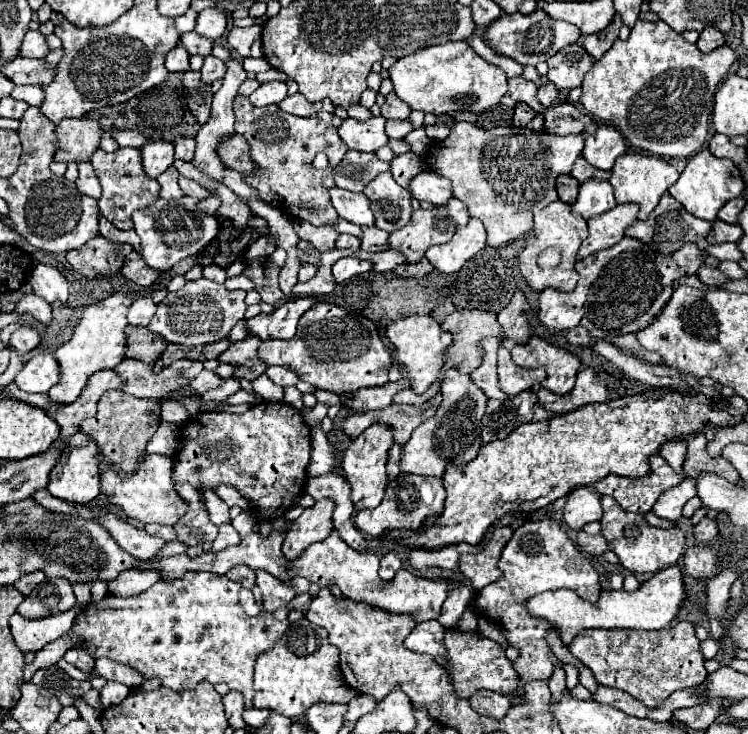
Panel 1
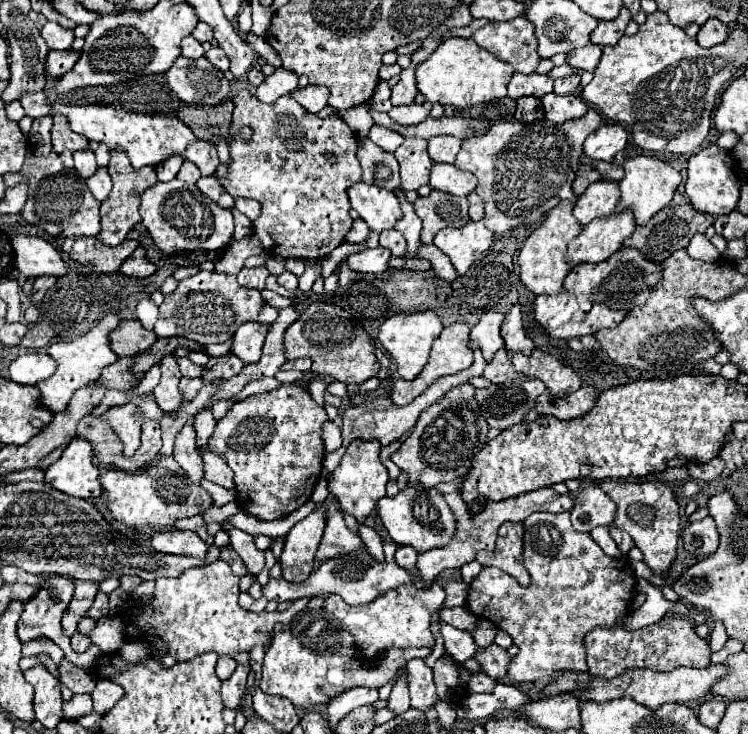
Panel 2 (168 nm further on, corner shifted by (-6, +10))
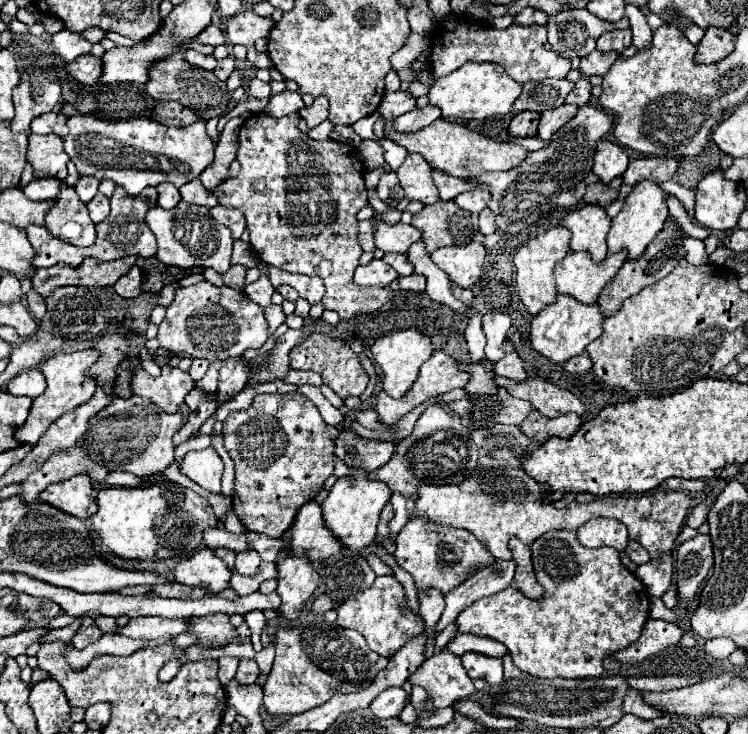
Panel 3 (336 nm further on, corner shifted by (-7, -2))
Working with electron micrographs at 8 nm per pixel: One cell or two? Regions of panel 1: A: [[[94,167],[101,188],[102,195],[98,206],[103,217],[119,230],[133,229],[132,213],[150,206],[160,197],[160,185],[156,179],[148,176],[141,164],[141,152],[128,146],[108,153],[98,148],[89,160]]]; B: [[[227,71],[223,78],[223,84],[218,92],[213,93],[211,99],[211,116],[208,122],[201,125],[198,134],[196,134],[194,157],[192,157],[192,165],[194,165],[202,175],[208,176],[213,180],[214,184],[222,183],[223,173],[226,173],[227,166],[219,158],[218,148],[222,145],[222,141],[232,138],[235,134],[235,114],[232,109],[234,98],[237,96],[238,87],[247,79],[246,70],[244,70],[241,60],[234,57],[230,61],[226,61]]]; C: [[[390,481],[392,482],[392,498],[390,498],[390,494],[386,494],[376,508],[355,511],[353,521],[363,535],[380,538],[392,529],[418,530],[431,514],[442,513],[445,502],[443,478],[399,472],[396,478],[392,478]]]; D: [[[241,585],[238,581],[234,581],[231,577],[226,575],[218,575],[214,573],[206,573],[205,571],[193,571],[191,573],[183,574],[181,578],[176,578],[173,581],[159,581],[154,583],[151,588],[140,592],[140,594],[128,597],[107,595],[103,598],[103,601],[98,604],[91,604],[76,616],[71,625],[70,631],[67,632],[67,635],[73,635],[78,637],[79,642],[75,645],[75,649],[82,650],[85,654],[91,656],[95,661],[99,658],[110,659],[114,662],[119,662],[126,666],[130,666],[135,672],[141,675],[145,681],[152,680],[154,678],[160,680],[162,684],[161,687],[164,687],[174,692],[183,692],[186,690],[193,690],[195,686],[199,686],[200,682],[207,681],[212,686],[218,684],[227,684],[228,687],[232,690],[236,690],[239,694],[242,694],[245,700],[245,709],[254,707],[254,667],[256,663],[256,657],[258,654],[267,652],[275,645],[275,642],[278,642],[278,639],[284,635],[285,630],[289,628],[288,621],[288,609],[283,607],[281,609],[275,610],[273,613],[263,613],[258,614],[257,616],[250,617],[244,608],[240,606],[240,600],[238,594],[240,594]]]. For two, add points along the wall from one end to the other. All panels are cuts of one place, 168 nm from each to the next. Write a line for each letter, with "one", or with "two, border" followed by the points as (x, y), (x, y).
A: one
B: one
C: one
D: one

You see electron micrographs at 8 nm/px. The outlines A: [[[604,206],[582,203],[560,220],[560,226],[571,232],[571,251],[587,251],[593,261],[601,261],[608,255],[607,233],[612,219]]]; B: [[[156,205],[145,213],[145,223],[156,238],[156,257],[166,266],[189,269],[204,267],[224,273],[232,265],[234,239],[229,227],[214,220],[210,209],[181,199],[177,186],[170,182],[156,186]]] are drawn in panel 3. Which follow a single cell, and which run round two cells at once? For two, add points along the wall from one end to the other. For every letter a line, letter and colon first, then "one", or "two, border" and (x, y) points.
A: one
B: two, border (181, 200), (169, 208), (156, 205)

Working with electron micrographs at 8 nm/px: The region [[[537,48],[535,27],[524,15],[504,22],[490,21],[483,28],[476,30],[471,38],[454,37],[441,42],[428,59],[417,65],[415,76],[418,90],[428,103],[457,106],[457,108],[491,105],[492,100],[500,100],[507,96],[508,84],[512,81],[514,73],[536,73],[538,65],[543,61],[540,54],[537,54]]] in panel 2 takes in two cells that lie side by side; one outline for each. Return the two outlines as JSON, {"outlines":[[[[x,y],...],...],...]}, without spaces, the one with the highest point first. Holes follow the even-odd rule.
{"outlines":[[[[524,15],[504,22],[490,21],[483,28],[476,30],[471,37],[478,46],[488,50],[500,60],[508,62],[515,73],[536,73],[538,65],[543,61],[540,54],[537,54],[538,43],[533,22],[527,20]]],[[[448,38],[433,51],[431,56],[422,64],[417,65],[415,76],[417,87],[428,103],[457,106],[457,108],[467,108],[481,104],[492,104],[492,100],[500,100],[507,96],[508,84],[512,81],[515,71],[508,62],[504,62],[492,55],[488,50],[478,46],[471,38]]]]}

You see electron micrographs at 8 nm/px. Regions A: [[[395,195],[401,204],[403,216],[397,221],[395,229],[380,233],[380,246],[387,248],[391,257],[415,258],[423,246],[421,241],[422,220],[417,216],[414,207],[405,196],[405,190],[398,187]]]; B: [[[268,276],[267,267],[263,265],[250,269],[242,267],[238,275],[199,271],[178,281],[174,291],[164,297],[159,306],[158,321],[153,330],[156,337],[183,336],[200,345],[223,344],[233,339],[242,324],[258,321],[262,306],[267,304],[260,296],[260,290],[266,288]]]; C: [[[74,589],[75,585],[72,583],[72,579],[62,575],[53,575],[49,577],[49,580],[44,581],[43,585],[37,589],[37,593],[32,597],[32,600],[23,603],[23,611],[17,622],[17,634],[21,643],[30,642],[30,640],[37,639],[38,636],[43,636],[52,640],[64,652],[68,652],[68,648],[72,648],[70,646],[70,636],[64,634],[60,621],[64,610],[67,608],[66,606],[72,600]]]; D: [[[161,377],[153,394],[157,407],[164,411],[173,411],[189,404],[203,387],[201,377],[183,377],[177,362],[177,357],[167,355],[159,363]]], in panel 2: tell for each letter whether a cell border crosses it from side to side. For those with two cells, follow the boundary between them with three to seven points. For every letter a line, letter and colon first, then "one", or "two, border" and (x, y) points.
A: two, border (394, 229), (401, 234), (406, 242), (405, 256)
B: two, border (237, 275), (236, 279), (242, 285), (254, 287), (259, 291)
C: one
D: two, border (182, 376), (177, 385), (178, 391), (182, 396), (182, 403)

